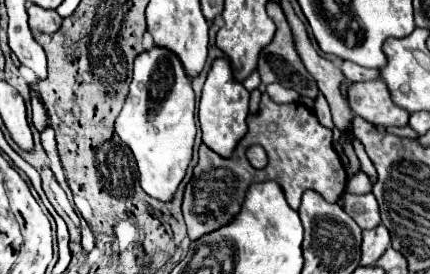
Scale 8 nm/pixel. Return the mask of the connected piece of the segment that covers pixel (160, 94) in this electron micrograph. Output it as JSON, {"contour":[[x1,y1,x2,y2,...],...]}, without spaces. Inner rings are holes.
{"contour":[[157,45,139,53,133,61,129,99,115,121,115,133,137,159,143,191,159,201,169,201,185,177,197,131,193,111,195,93,191,77,185,73,179,57]]}

